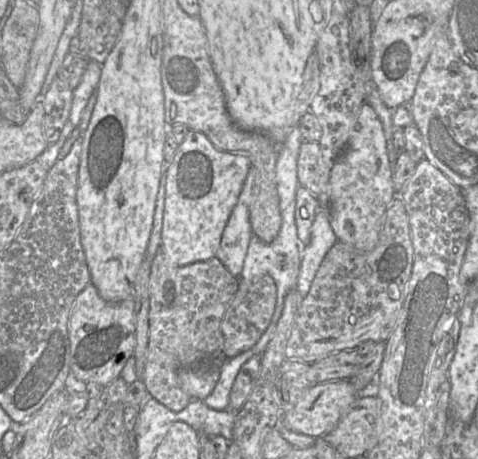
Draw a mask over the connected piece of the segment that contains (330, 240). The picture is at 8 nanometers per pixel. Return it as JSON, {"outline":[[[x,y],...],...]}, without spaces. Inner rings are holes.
{"outline":[[[318,210],[311,227],[310,243],[302,248],[297,287],[304,299],[326,254],[338,241],[330,223],[328,210]]]}

